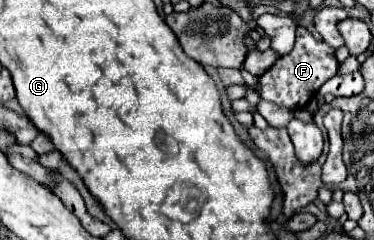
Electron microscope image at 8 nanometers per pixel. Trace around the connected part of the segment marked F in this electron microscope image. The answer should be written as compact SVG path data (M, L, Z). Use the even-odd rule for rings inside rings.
M301 28L301 34L297 32L297 42L295 48L281 56L271 68L267 68L257 80L257 94L267 100L273 102L277 106L285 106L289 110L301 110L309 104L309 100L315 96L315 92L337 74L337 58L335 58L335 50L331 46L327 46L325 42L315 40L305 28Z

